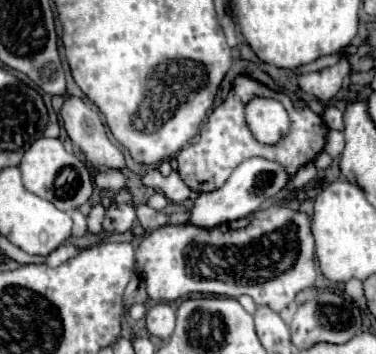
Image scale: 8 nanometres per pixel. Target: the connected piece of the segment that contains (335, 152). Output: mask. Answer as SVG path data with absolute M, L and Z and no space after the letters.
M329 129L329 133L327 133L327 141L325 141L325 147L323 147L323 149L325 149L331 157L339 157L341 151L343 151L343 147L345 147L343 133L341 133L341 131L333 131L333 129Z

